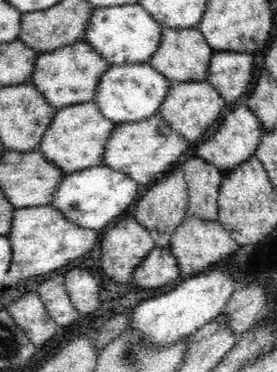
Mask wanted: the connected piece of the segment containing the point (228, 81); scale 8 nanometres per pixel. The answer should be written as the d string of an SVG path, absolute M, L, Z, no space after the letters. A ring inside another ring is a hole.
M213 50L205 82L213 86L226 105L237 105L253 89L255 57L251 52Z

